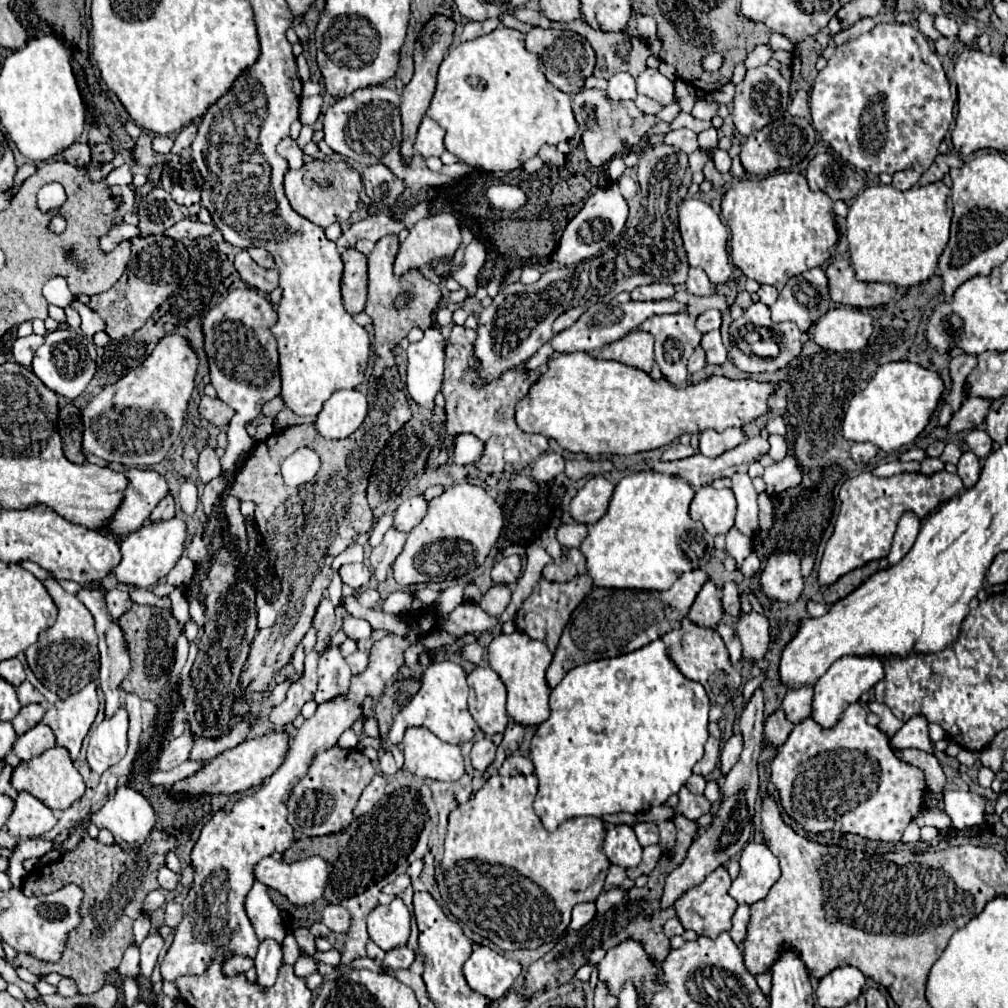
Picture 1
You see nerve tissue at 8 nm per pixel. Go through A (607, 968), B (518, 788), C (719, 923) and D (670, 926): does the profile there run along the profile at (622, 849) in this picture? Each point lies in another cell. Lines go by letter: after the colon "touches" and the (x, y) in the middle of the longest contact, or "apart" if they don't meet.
A: apart
B: touches (602, 846)
C: apart
D: apart

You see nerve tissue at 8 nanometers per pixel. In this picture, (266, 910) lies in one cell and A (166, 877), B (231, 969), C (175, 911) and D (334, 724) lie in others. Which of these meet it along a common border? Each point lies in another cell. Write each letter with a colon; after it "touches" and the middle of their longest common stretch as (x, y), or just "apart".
A: apart
B: apart
C: apart
D: touches (247, 913)

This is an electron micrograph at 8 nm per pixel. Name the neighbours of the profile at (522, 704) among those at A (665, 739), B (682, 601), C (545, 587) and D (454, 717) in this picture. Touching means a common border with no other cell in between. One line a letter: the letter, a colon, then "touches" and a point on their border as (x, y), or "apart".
A: touches (549, 708)
B: touches (546, 672)
C: touches (535, 639)
D: apart

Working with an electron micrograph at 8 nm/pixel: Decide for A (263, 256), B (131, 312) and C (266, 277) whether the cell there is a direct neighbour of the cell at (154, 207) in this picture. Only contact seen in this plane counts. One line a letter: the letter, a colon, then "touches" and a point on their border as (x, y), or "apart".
A: apart
B: touches (151, 234)
C: apart

